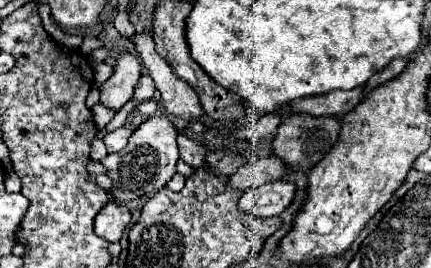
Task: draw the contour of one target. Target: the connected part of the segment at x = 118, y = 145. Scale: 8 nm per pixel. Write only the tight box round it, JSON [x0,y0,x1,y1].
[104,126,132,152]

